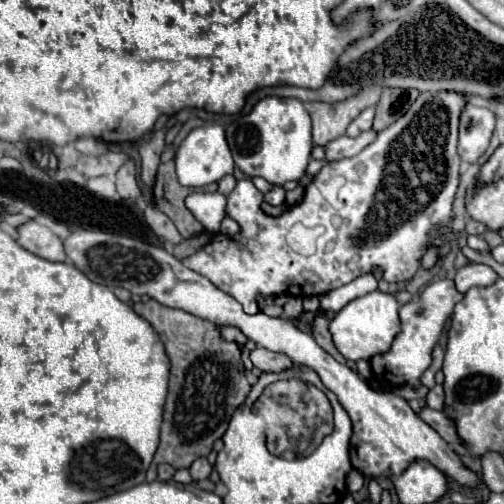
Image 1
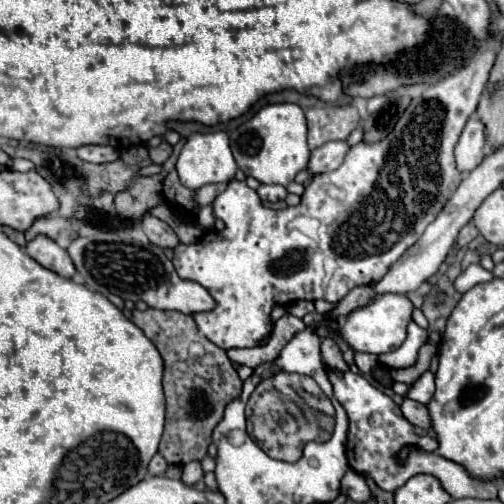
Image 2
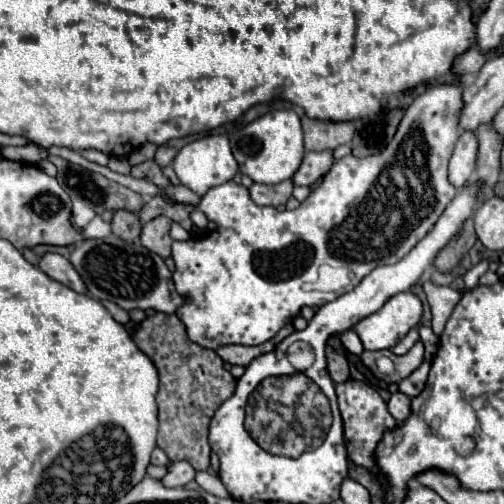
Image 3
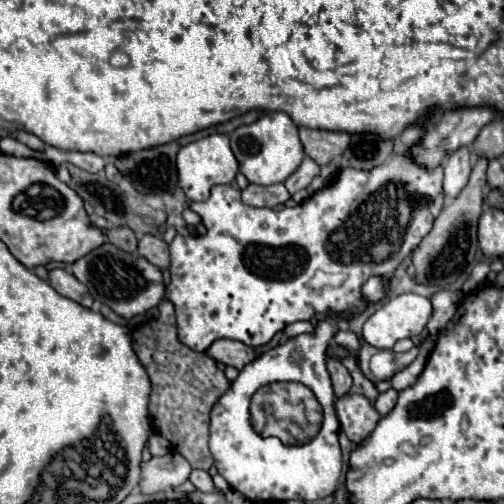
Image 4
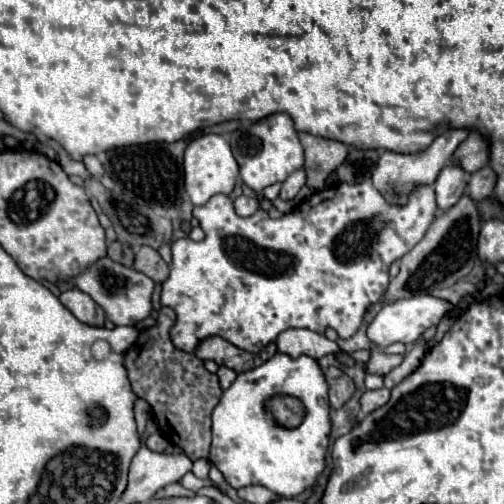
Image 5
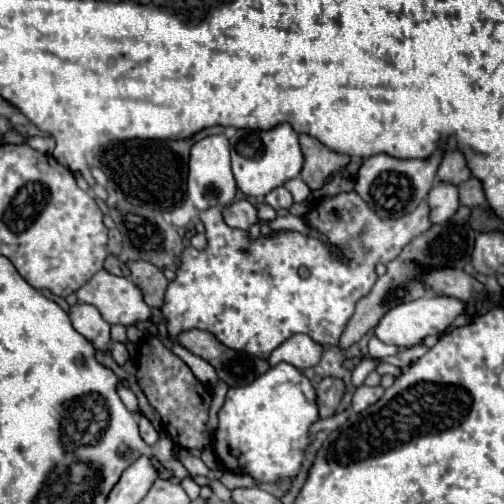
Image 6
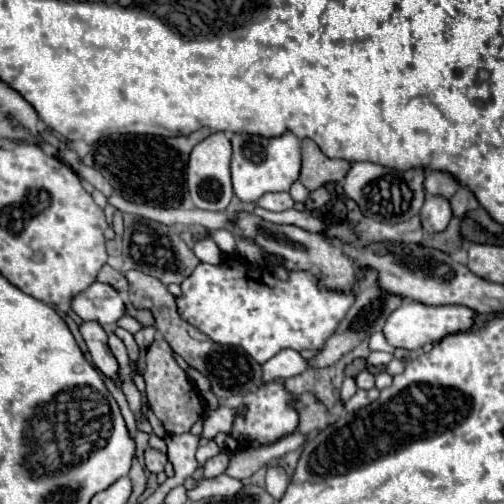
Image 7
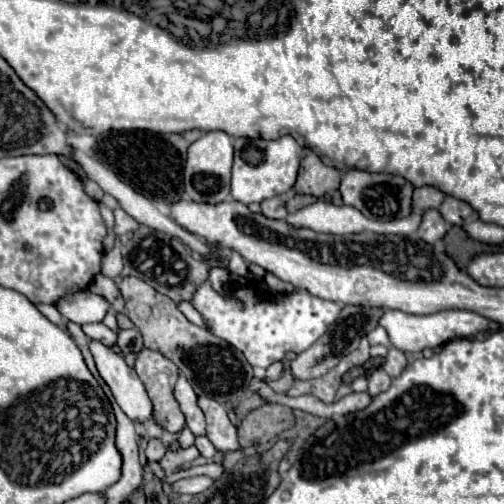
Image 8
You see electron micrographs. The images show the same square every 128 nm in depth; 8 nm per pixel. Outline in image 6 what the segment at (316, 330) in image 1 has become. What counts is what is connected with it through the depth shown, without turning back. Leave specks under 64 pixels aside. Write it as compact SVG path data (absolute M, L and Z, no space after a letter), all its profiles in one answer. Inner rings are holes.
M324 378L316 384L316 404L318 404L318 416L330 418L330 414L336 412L344 392L344 382L338 378Z

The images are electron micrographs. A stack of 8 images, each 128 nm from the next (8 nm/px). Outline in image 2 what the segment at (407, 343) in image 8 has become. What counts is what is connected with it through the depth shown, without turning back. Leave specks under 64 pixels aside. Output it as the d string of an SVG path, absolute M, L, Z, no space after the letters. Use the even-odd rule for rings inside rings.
M382 294L374 298L368 306L348 314L344 326L340 328L340 336L356 352L370 352L370 354L392 352L406 340L406 326L412 320L412 310L414 310L414 304L408 300L408 296Z

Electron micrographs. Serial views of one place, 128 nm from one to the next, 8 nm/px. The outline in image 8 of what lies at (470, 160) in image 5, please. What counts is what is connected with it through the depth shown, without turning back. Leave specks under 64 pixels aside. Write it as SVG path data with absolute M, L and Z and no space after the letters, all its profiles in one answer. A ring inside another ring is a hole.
M422 186L414 190L412 196L412 208L414 210L428 210L428 208L438 208L444 200L444 194L432 186Z

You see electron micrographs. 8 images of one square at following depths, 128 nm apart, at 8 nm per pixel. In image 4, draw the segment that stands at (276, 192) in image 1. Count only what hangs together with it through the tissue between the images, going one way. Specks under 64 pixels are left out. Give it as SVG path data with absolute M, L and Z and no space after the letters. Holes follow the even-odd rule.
M250 184L246 190L242 190L242 202L246 206L264 206L274 208L284 204L290 198L284 184L272 184L272 186L258 186Z

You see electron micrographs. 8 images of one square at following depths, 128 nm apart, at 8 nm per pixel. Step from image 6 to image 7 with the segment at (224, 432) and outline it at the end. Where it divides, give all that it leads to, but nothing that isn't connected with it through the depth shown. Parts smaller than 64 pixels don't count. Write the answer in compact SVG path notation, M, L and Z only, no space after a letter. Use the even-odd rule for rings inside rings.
M270 382L270 384L264 384L260 386L258 390L250 392L246 398L244 398L244 404L248 406L248 412L244 418L238 418L234 422L234 428L232 428L232 436L240 442L248 442L248 440L258 440L262 444L266 442L274 442L278 440L280 436L284 434L290 434L296 430L296 424L298 424L298 414L290 408L290 400L292 396L284 390L282 382Z

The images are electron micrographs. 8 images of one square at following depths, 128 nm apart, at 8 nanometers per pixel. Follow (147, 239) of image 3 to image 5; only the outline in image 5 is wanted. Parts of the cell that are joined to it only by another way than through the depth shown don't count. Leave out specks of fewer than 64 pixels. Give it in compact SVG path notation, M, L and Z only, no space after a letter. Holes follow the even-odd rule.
M142 246L134 258L134 268L138 272L144 272L148 278L152 278L156 284L162 284L168 278L168 266L160 258L160 254L148 246Z

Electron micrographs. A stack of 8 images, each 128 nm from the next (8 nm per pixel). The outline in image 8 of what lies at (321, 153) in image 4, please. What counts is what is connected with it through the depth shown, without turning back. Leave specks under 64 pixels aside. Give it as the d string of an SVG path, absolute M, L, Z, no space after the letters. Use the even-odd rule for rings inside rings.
M304 150L304 158L300 164L300 172L298 172L298 180L294 184L294 190L298 194L308 194L314 198L324 198L326 194L338 190L340 186L340 172L324 166L320 162L320 158L312 152L312 150Z

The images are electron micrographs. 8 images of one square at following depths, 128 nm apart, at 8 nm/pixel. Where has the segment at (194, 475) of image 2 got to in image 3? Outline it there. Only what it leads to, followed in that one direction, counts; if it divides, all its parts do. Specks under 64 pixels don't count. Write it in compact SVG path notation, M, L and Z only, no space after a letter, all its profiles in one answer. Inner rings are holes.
M178 460L178 462L170 462L166 466L166 476L160 480L166 488L178 488L188 484L190 480L194 480L196 470L186 462L186 460Z

